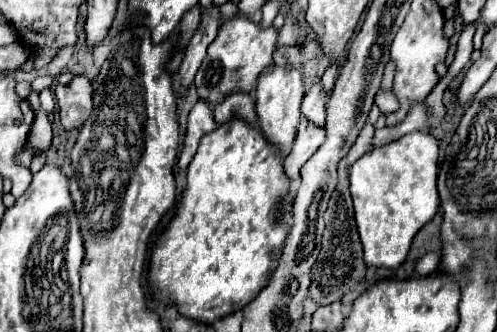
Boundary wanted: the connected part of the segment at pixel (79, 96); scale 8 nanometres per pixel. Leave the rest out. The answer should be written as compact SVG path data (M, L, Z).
M76 76L70 84L66 86L58 84L54 88L60 124L66 132L80 130L84 126L86 118L92 112L94 90L96 90L96 84L86 76Z

